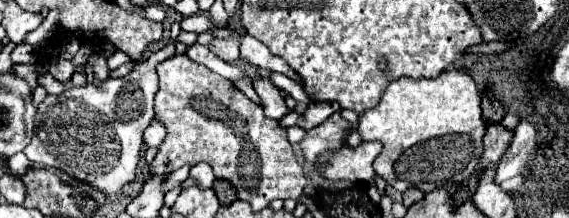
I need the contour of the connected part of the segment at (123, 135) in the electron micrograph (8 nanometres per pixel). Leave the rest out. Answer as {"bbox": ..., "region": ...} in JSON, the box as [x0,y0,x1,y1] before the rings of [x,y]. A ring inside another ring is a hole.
{"bbox":[28,43,176,197],"region":[[[168,43],[146,61],[136,63],[136,69],[126,77],[106,79],[98,85],[68,87],[58,95],[46,95],[34,119],[38,133],[28,145],[30,163],[64,171],[76,181],[92,185],[106,197],[120,193],[124,185],[136,179],[136,165],[144,145],[142,135],[154,119],[154,95],[158,91],[156,65],[174,55],[176,47]],[[40,123],[54,123],[54,129],[40,127]]]}

